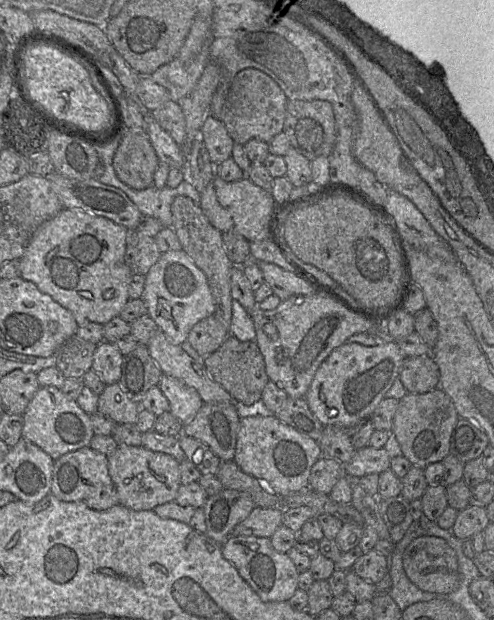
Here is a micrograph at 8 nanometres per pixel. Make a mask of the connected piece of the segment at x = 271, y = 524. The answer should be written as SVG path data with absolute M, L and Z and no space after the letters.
M254 507L250 514L233 530L231 536L255 536L271 538L283 525L281 508Z

